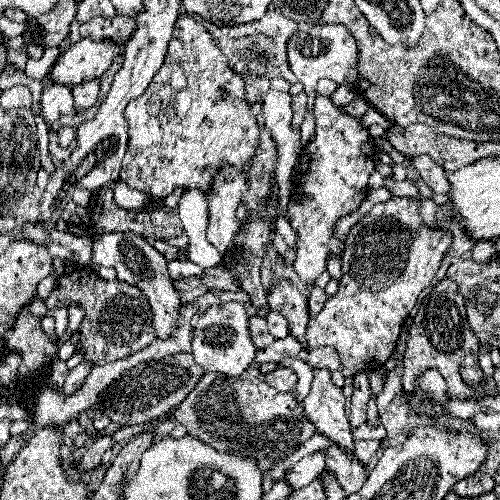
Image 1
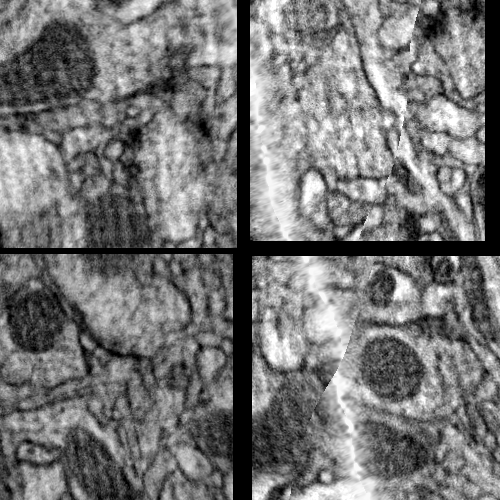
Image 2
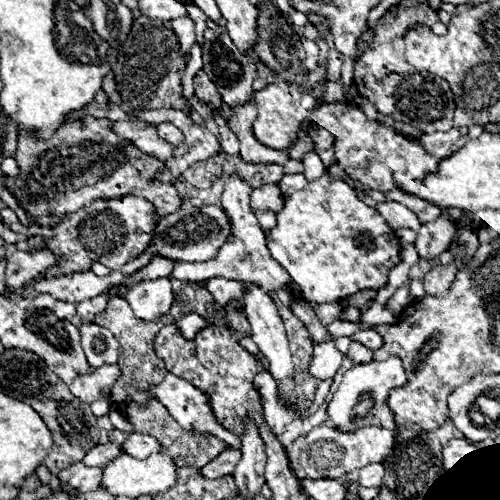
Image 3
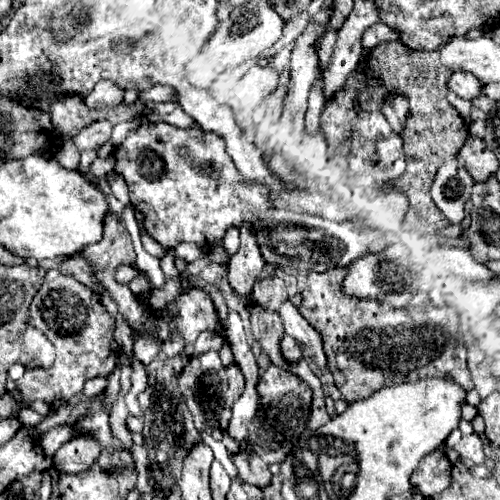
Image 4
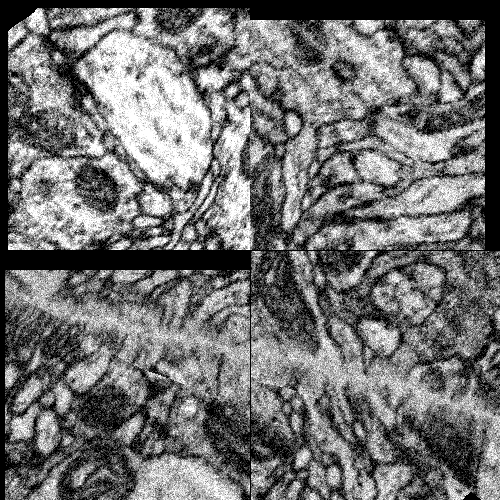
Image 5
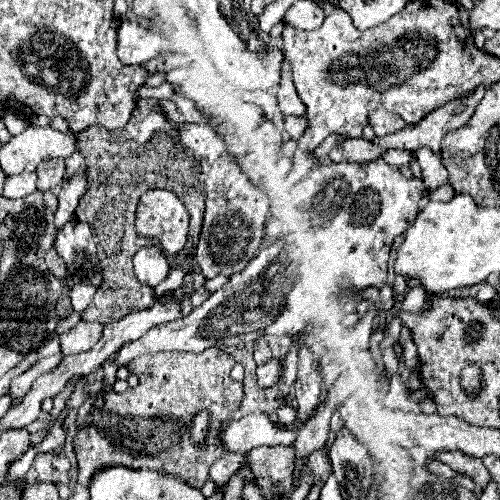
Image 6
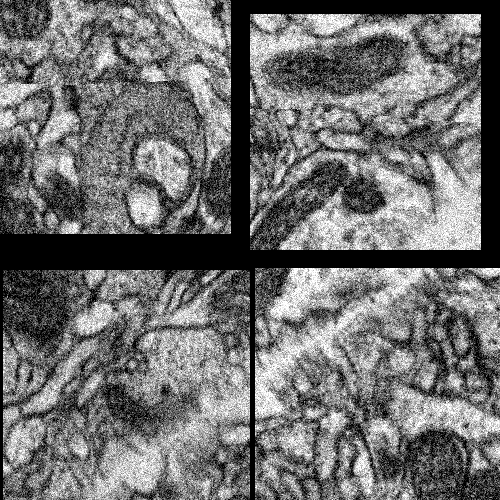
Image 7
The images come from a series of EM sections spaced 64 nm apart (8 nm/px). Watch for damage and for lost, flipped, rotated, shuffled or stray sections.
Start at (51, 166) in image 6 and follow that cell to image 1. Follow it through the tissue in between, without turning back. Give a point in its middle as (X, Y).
(84, 96)

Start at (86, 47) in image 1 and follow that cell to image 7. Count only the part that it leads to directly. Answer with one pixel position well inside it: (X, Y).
(0, 93)

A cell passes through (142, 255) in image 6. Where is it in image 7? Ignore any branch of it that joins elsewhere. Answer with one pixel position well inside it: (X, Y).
(145, 203)

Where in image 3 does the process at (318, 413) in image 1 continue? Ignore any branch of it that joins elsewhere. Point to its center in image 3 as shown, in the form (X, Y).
(240, 14)

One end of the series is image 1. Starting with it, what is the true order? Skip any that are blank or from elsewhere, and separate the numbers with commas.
1, 2, 3, 4, 5, 6, 7

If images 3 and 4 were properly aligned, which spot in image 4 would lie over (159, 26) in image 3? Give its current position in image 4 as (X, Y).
(252, 446)

